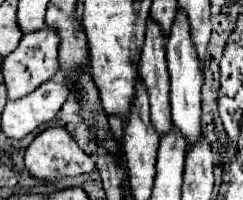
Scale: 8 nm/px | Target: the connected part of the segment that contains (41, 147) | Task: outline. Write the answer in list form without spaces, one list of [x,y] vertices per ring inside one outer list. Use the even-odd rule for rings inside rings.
[[[46,128],[44,132],[40,132],[32,142],[30,146],[26,148],[26,154],[24,154],[24,160],[26,160],[26,170],[38,178],[38,180],[44,180],[44,182],[56,182],[60,178],[74,178],[74,176],[80,176],[80,174],[90,174],[92,170],[96,170],[96,164],[92,160],[92,156],[84,154],[76,140],[64,130],[64,128]]]

